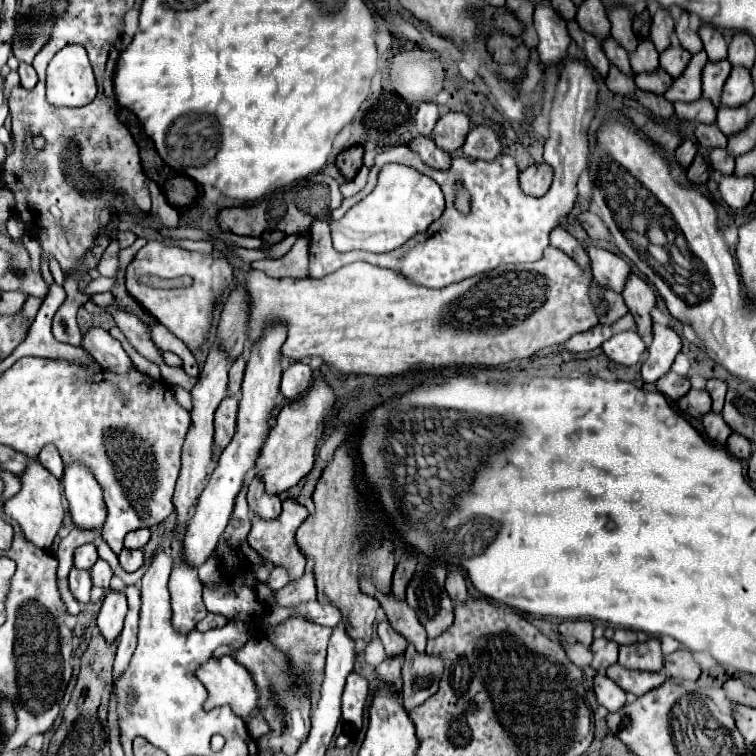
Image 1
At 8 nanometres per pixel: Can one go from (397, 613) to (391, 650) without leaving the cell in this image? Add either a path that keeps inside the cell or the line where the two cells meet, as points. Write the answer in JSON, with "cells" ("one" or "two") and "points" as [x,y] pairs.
{"cells":"two","points":[[387,621],[389,622],[389,625],[392,625],[392,628],[398,634],[400,634],[401,637],[404,637],[409,642],[409,644]]}

